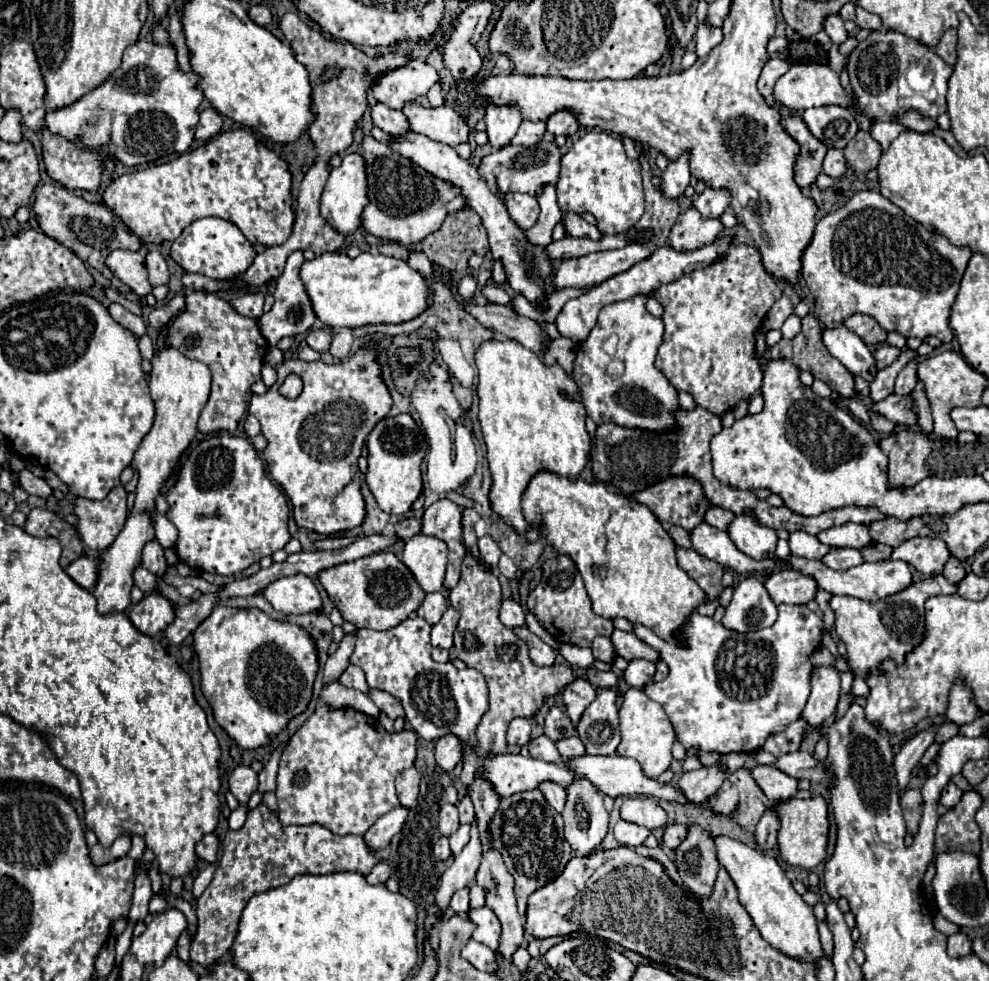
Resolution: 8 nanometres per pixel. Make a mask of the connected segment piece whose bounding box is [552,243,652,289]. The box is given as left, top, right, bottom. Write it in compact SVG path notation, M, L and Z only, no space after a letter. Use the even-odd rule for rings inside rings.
M632 243L624 249L614 251L600 251L590 253L580 259L568 259L564 261L552 279L556 289L562 287L592 287L608 277L620 275L634 267L636 263L648 259L652 255L652 249L644 243Z

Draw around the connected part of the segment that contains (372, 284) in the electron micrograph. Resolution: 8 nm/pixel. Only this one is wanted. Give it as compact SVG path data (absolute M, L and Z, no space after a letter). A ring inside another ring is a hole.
M322 253L312 261L302 263L300 279L312 301L316 317L332 329L402 323L428 307L426 281L410 269L408 263L382 253L360 253L356 259L350 259L346 253Z

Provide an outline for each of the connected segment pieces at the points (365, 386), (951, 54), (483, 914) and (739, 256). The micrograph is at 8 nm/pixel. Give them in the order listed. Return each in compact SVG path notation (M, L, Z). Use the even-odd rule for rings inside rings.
M374 343L358 349L342 363L328 365L322 361L306 363L288 359L278 365L276 371L278 381L266 395L254 395L248 407L250 415L260 419L262 433L268 439L262 457L268 463L272 479L290 497L298 527L320 535L336 535L358 527L360 521L324 521L324 515L320 515L320 501L334 503L338 493L352 481L370 431L392 409L392 395L382 379L382 365L378 363ZM288 373L298 373L304 381L298 399L286 399L278 393Z
M948 29L940 43L936 47L930 47L930 51L934 51L936 55L940 55L948 65L956 63L956 29Z
M486 905L478 907L478 909L472 909L468 913L468 919L476 925L476 929L472 933L472 939L484 943L490 949L496 949L498 947L498 937L500 937L500 921L492 913L492 909L488 909Z
M732 245L724 261L718 261L708 269L692 271L690 275L684 275L668 285L660 285L654 291L654 297L664 307L664 341L658 347L656 369L664 373L674 389L690 393L696 405L708 409L718 417L722 417L736 405L736 397L738 401L750 399L760 389L762 373L756 359L752 357L752 333L758 329L772 303L782 297L782 289L774 283L772 275L766 273L756 247ZM686 349L694 353L694 361L690 365L684 365L682 361L682 351Z

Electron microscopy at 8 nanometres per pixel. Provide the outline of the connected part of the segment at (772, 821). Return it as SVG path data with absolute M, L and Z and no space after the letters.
M768 809L762 819L758 821L756 825L756 831L754 831L754 839L756 839L756 845L762 849L762 851L770 851L772 847L776 847L776 833L780 829L780 821L776 817L776 813L772 809Z

